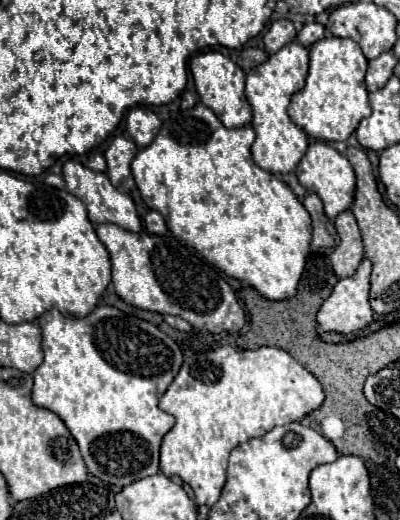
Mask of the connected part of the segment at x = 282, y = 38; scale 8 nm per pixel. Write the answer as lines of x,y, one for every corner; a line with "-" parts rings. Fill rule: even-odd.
276,20
272,22
270,30
266,32
264,36
264,50
268,54
274,54
278,52
284,44
290,44
296,40
296,30
294,30
294,24
290,20

